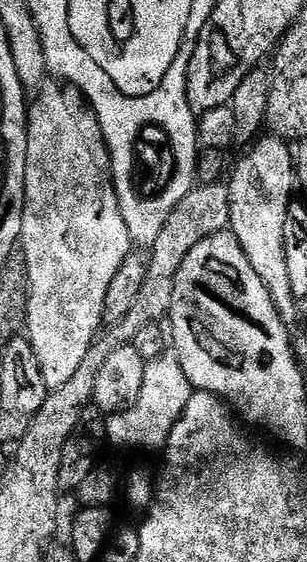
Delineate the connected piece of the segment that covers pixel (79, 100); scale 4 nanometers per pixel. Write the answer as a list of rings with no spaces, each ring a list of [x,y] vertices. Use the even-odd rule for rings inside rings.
[[[51,80],[44,85],[43,89],[34,95],[27,111],[27,151],[25,152],[25,208],[21,220],[21,261],[27,267],[27,324],[25,337],[33,344],[33,352],[37,352],[37,364],[41,364],[41,376],[45,376],[45,384],[48,391],[61,388],[85,360],[85,352],[95,343],[101,327],[104,325],[103,305],[105,296],[108,295],[109,284],[113,281],[118,268],[124,263],[125,258],[133,253],[133,231],[125,228],[125,216],[119,207],[119,197],[115,191],[115,181],[111,178],[111,153],[107,151],[107,145],[103,139],[101,126],[97,116],[87,105],[81,91],[58,81]]]

